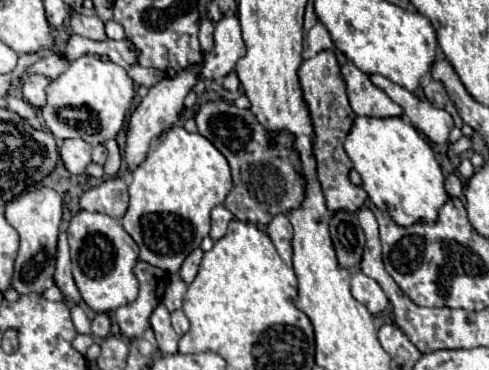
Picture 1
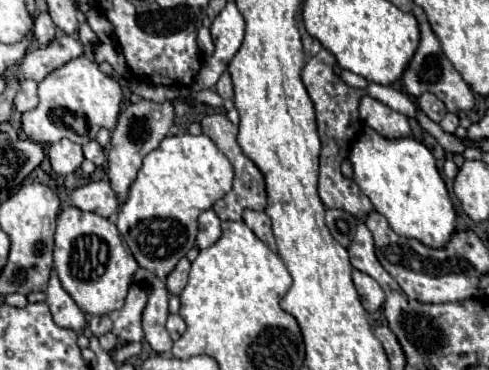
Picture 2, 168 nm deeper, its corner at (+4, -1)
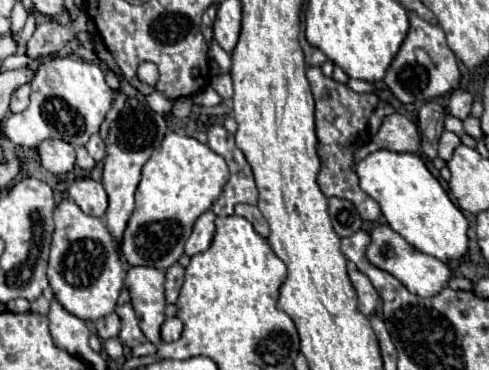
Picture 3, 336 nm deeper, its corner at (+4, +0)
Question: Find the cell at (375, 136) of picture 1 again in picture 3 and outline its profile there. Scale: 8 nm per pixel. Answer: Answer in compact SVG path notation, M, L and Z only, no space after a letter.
M391 150L371 152L357 164L357 176L361 190L381 206L381 214L389 226L419 252L435 256L441 262L457 260L467 252L467 218L451 202L419 154Z

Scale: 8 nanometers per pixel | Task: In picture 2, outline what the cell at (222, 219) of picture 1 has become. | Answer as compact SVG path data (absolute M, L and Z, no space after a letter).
M213 209L203 211L199 215L199 233L195 239L195 247L197 249L211 247L219 237L221 237L221 223L219 223L217 213Z

